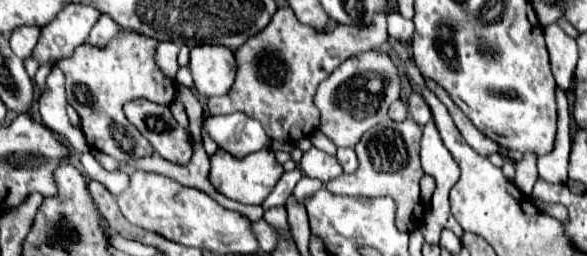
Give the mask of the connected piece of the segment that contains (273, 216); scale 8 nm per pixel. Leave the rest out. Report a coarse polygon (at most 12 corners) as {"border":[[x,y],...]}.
{"border":[[284,206],[266,210],[264,220],[290,236]]}

